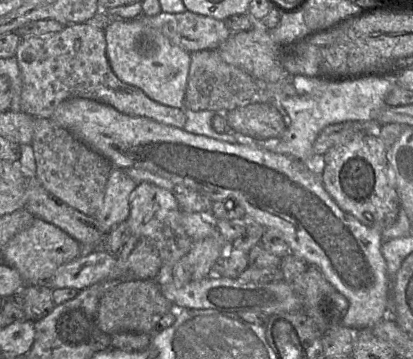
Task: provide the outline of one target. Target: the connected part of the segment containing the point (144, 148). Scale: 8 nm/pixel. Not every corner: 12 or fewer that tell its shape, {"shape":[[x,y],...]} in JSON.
{"shape":[[85,98],[50,119],[108,159],[280,231],[348,300],[385,317],[382,232],[299,159]]}

